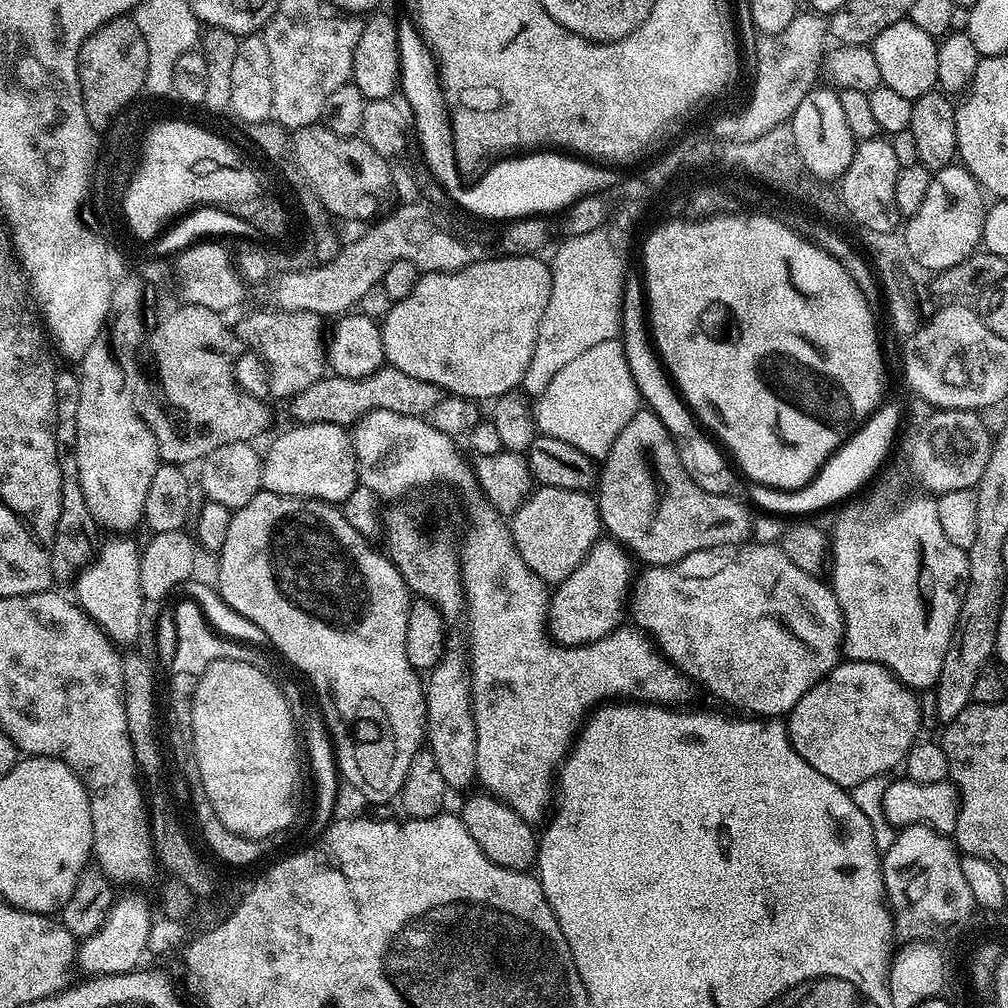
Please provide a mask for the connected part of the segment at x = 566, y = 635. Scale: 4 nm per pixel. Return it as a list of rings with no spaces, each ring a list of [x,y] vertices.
[[[597,539],[584,553],[576,567],[551,589],[548,602],[548,630],[557,643],[589,644],[612,632],[613,629],[621,627],[620,615],[626,612],[626,605],[630,600],[630,585],[634,580],[633,561],[630,559],[629,553],[616,540],[604,539],[606,540]]]

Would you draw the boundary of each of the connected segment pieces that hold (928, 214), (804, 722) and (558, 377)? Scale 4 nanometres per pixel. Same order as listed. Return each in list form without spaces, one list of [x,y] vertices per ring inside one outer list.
[[[959,163],[947,164],[944,168],[932,172],[930,186],[926,186],[926,196],[922,204],[914,210],[912,216],[907,217],[904,228],[902,248],[907,259],[920,268],[929,268],[929,273],[944,272],[950,266],[958,266],[967,256],[981,247],[984,234],[984,213],[986,211],[986,196],[976,179],[969,174],[968,169]]]
[[[845,659],[843,662],[832,668],[827,676],[821,678],[814,687],[806,690],[806,694],[802,694],[802,698],[796,704],[795,708],[788,713],[786,717],[786,727],[788,730],[788,740],[794,746],[794,750],[803,760],[810,762],[810,766],[814,766],[814,770],[818,770],[818,774],[826,774],[826,778],[830,778],[830,782],[840,785],[845,790],[850,790],[858,782],[862,782],[871,776],[879,776],[888,774],[892,767],[899,765],[904,759],[905,752],[917,743],[920,732],[920,704],[916,701],[917,693],[911,688],[907,688],[896,673],[889,668],[883,668],[880,664],[874,662],[862,662],[861,660]]]
[[[607,340],[590,346],[590,350],[582,350],[574,362],[566,362],[550,378],[550,386],[546,386],[534,404],[535,424],[543,435],[568,442],[593,462],[600,462],[608,455],[622,426],[641,408],[640,392],[631,377],[621,341]]]

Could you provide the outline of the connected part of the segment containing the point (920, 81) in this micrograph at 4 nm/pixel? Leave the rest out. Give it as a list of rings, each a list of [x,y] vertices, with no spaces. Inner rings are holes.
[[[907,18],[894,22],[873,38],[870,45],[874,62],[878,64],[880,84],[907,100],[917,100],[922,94],[931,92],[937,87],[938,78],[938,40],[926,34],[926,30],[914,26]]]

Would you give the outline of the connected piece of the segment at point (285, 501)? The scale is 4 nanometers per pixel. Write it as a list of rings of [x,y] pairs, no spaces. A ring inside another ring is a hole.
[[[263,490],[254,494],[254,498],[250,498],[241,508],[235,509],[232,512],[232,521],[230,522],[230,530],[226,530],[226,542],[221,546],[218,559],[220,559],[220,569],[216,572],[216,580],[214,579],[215,587],[218,589],[219,594],[226,603],[233,607],[245,618],[252,619],[254,623],[265,631],[265,638],[269,645],[273,644],[294,667],[300,672],[305,672],[308,675],[308,680],[312,683],[312,688],[316,691],[316,696],[320,699],[320,705],[318,705],[319,711],[323,715],[324,722],[327,724],[327,735],[330,737],[331,746],[334,749],[334,764],[335,767],[342,774],[341,777],[345,781],[352,783],[365,795],[368,802],[380,804],[383,800],[399,797],[400,787],[404,785],[404,779],[406,778],[406,770],[410,770],[410,762],[414,758],[414,754],[418,754],[422,750],[422,745],[425,743],[426,737],[424,735],[424,723],[426,722],[426,702],[424,701],[424,686],[422,683],[422,676],[417,669],[412,667],[412,664],[406,658],[406,622],[408,621],[408,609],[410,604],[410,589],[407,584],[404,583],[402,574],[397,570],[396,565],[388,559],[387,555],[383,551],[375,552],[370,545],[364,542],[365,537],[358,531],[354,530],[350,526],[350,522],[346,522],[343,511],[337,505],[328,503],[327,500],[306,500],[297,496],[283,496],[282,494],[274,494],[273,492],[265,492]]]

